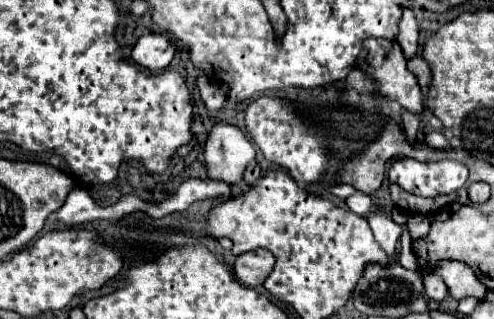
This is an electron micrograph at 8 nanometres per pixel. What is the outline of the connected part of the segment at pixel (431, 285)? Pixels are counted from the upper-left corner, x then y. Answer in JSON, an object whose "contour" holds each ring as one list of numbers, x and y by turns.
{"contour":[[435,273,423,277,423,285,425,285,425,295,431,299,431,301,443,301,445,295,449,293,443,279,437,277]]}

